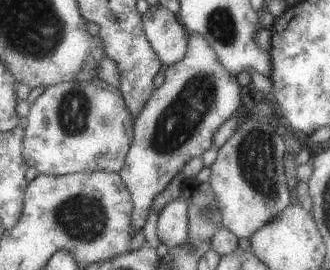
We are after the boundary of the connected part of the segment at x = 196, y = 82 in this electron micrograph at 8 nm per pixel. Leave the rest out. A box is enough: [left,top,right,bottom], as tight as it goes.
[117,31,248,232]

